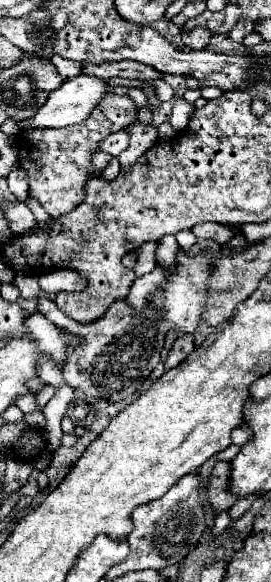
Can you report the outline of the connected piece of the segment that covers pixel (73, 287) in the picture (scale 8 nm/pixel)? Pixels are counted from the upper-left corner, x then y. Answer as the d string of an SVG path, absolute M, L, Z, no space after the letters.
M52 268L44 276L40 276L40 288L46 294L58 294L58 292L82 292L88 286L86 276L76 270L60 270Z

